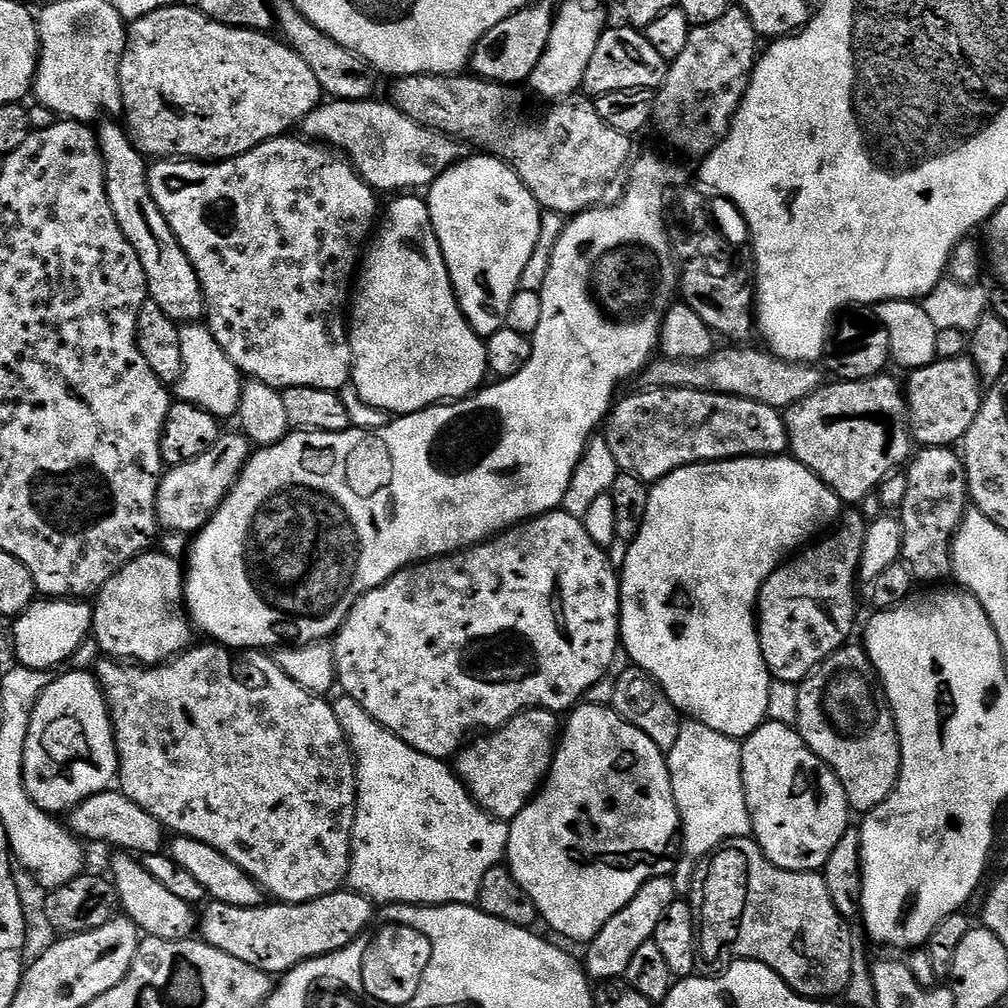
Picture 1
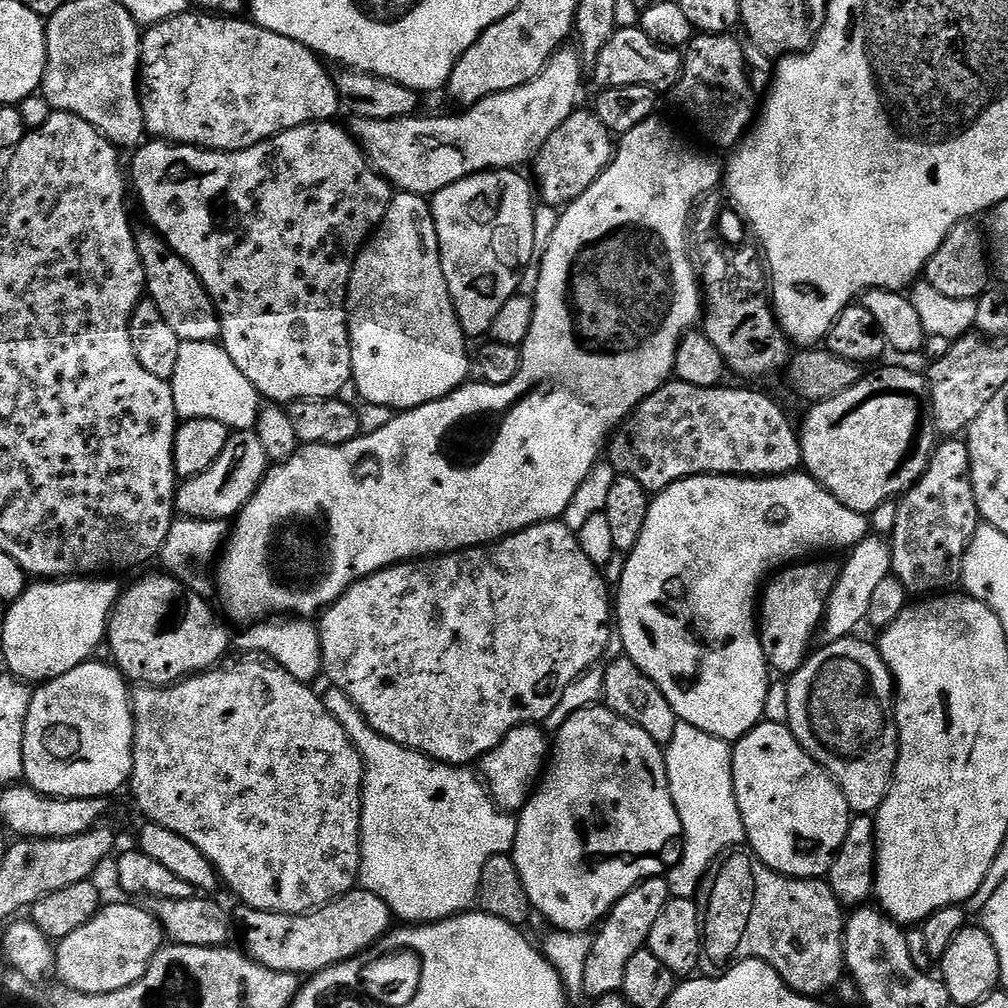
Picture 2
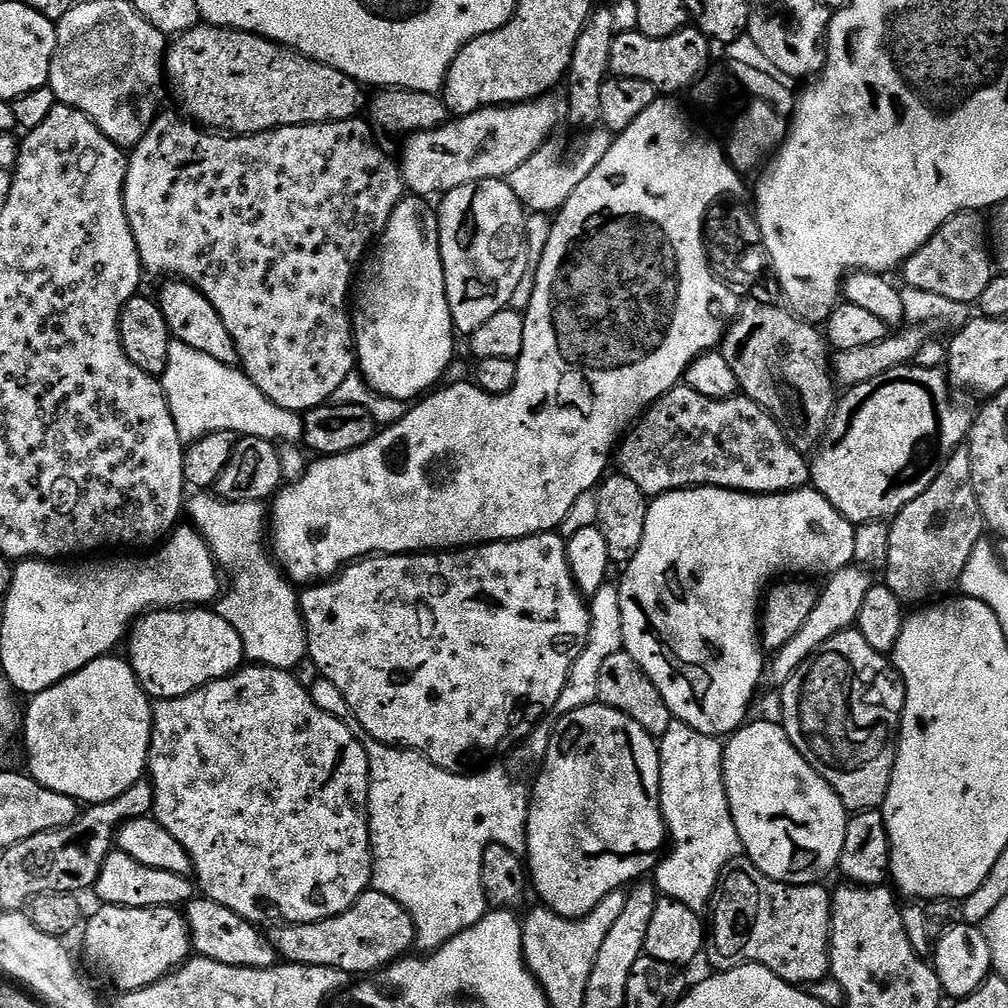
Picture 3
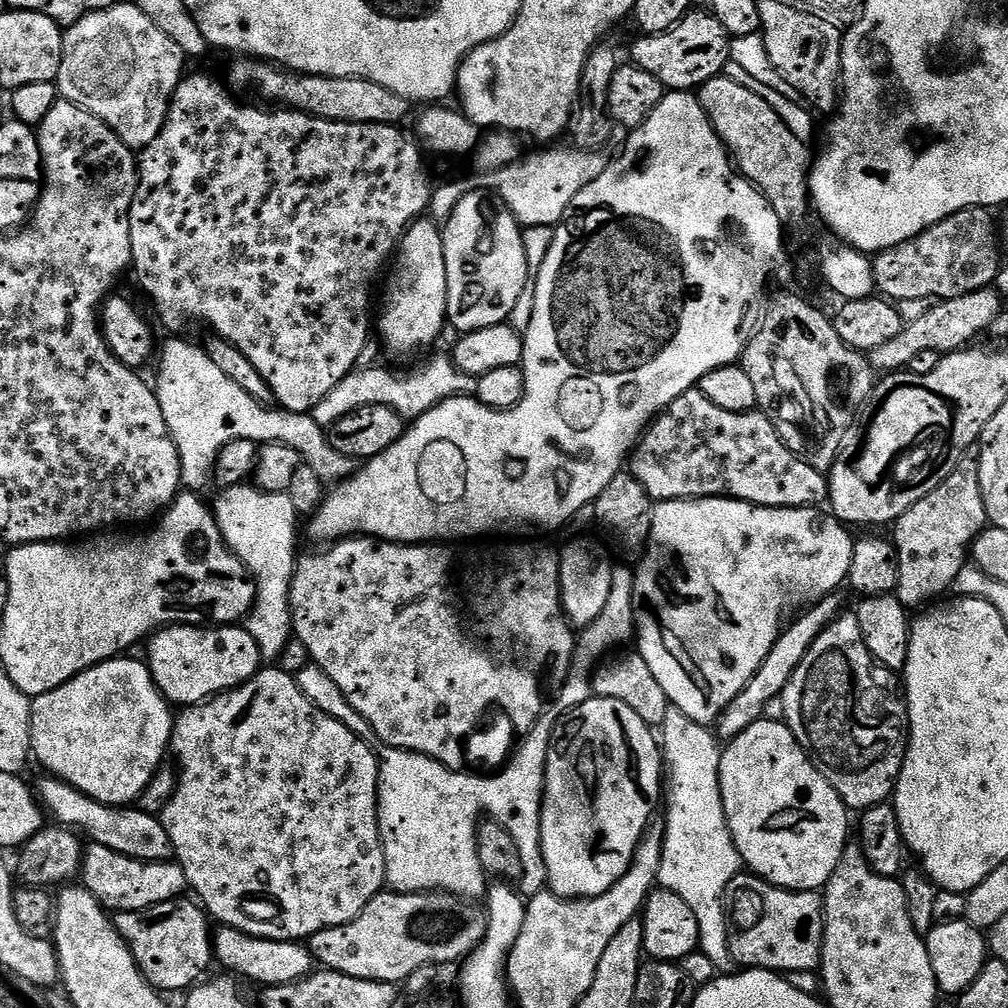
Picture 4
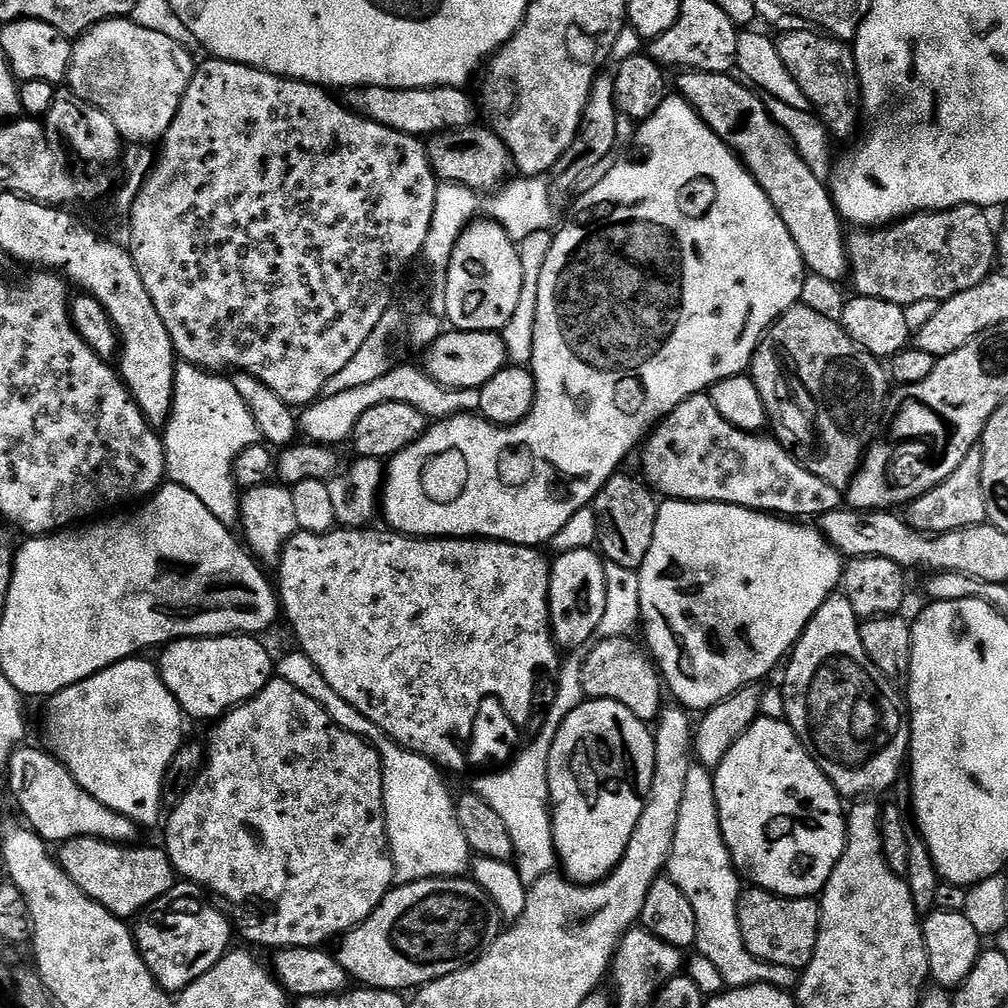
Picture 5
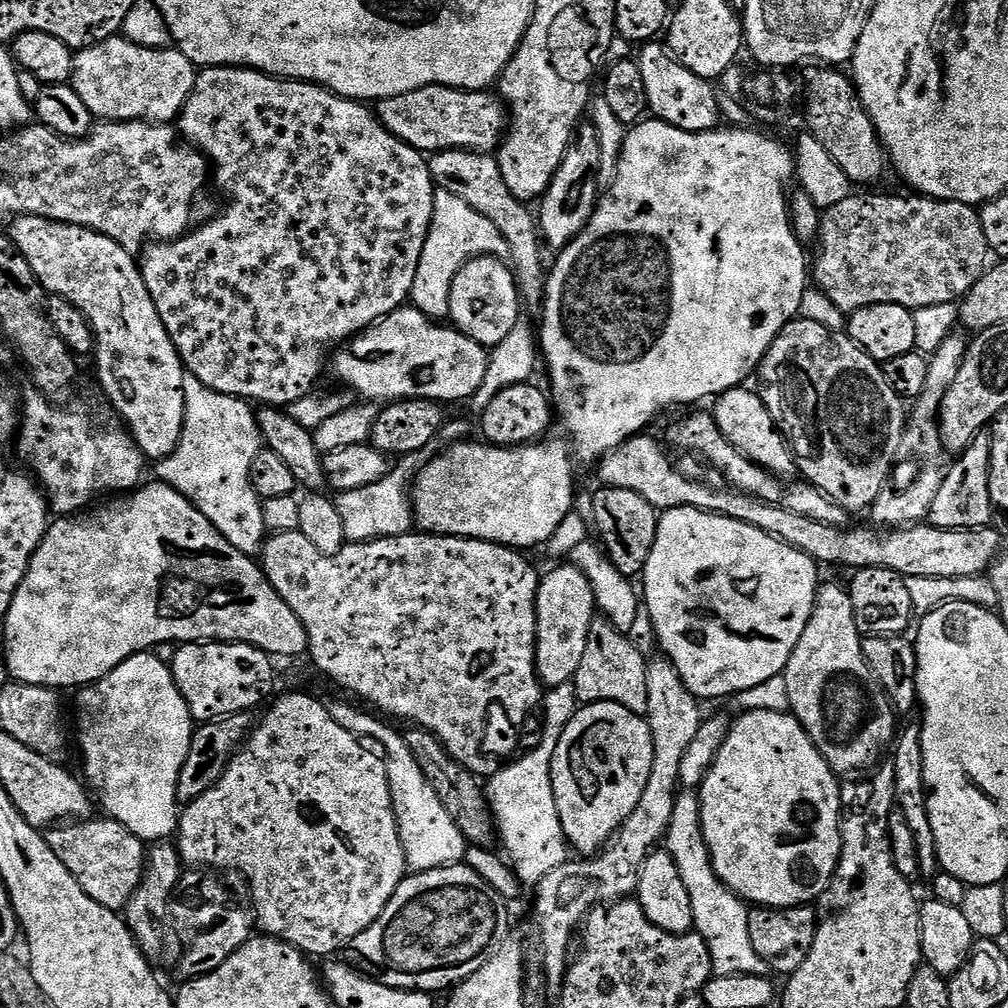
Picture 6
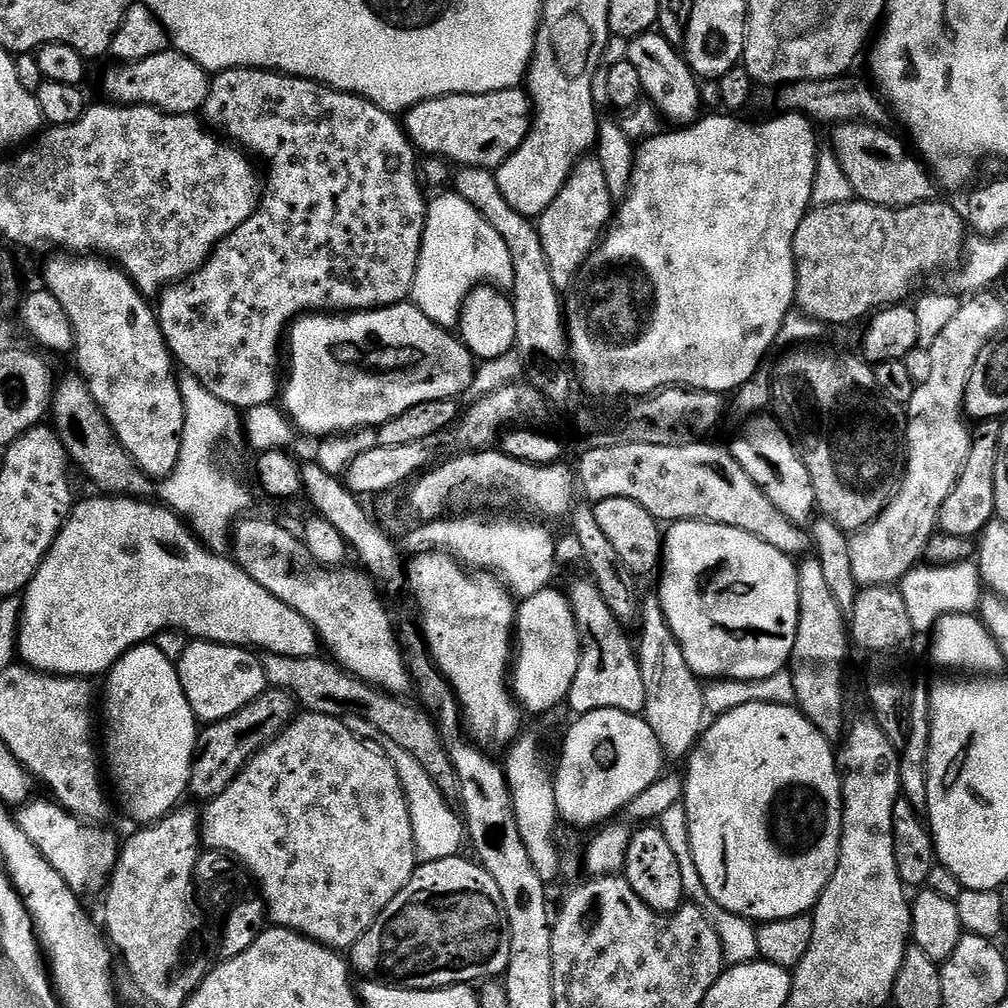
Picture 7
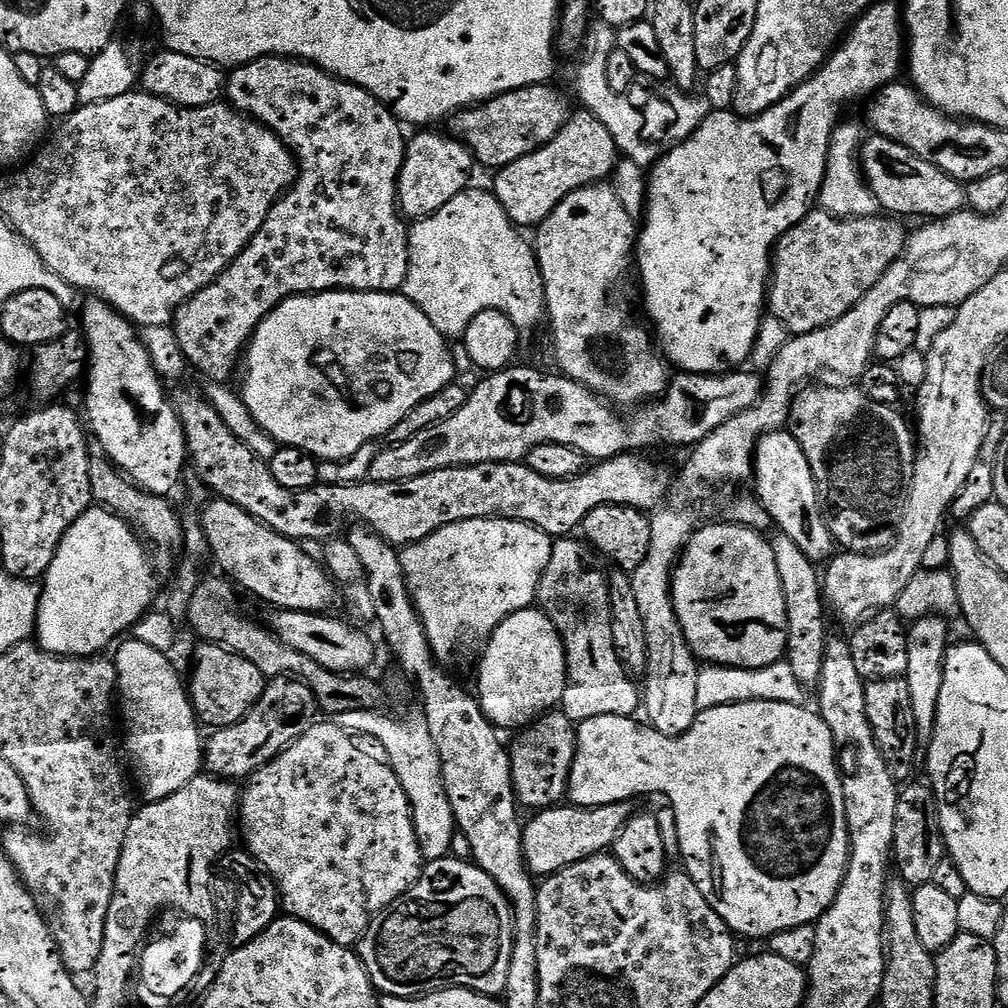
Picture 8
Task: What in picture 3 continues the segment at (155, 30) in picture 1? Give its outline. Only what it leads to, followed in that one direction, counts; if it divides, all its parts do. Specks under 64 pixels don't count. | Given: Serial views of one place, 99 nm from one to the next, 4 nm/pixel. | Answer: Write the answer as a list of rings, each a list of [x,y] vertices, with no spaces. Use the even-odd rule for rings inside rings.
[[[197,26],[188,32],[181,32],[171,41],[166,53],[166,76],[180,87],[183,111],[197,125],[220,134],[257,136],[260,132],[272,132],[275,128],[286,126],[354,120],[362,112],[361,85],[354,78],[342,74],[342,70],[334,70],[322,62],[311,60],[294,48],[286,48],[273,40],[233,28]]]

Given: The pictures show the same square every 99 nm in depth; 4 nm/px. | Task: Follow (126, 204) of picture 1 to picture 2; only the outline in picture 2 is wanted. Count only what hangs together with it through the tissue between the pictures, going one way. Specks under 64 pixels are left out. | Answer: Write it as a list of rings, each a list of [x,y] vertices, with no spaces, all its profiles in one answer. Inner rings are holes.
[[[144,226],[136,232],[136,249],[144,267],[144,287],[147,299],[158,305],[166,322],[178,334],[181,342],[216,342],[220,340],[220,315],[214,302],[202,286],[198,274],[177,254],[159,232]]]

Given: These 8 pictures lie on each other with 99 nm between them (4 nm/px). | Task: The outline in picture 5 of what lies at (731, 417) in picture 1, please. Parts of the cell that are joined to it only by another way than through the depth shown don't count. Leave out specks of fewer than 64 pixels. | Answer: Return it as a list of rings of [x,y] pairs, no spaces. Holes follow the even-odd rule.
[[[711,395],[692,396],[665,416],[643,441],[639,449],[643,479],[669,500],[733,504],[781,518],[818,518],[841,507],[841,489],[810,474],[779,440],[764,435],[744,432],[726,422],[714,410]]]

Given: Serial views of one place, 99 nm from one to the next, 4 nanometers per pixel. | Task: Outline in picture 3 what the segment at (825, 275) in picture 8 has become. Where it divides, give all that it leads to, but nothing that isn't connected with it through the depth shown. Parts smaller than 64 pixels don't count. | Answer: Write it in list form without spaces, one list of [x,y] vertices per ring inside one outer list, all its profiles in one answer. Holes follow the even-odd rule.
[[[969,210],[951,216],[930,238],[930,242],[915,252],[902,265],[903,283],[914,290],[943,294],[954,302],[972,306],[980,301],[986,286],[994,277],[994,252],[990,247],[990,224],[979,211]]]

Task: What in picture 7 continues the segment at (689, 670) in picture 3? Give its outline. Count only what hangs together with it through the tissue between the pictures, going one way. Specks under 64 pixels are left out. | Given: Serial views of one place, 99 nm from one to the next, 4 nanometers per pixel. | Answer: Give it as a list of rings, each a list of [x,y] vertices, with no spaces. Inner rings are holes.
[[[677,520],[667,529],[662,540],[662,571],[658,595],[660,605],[666,614],[666,622],[678,642],[682,646],[682,654],[686,654],[686,662],[692,673],[700,677],[701,681],[714,680],[761,680],[770,678],[774,674],[785,671],[791,661],[794,650],[794,638],[800,621],[800,599],[798,598],[797,563],[793,557],[782,554],[782,550],[774,550],[774,546],[766,546],[762,538],[754,538],[754,534],[746,534],[746,530],[738,530],[734,526],[711,524],[705,520]]]

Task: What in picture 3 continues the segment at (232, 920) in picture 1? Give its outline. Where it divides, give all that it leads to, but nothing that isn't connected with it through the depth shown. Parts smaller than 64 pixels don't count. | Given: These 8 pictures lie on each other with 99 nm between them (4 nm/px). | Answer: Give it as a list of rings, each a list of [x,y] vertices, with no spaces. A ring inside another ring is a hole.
[[[369,890],[363,892],[354,906],[334,918],[305,924],[281,923],[267,933],[277,957],[285,964],[330,966],[349,974],[372,974],[413,951],[416,927],[410,914],[394,898]]]

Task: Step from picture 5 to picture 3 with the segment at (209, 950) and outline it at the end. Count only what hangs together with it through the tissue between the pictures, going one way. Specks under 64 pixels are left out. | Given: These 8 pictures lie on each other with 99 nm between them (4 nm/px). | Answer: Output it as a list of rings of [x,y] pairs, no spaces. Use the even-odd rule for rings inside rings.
[[[106,904],[97,907],[97,912],[92,917],[87,917],[83,925],[84,952],[92,964],[105,968],[112,975],[112,980],[121,988],[124,994],[137,992],[162,977],[168,976],[185,960],[189,959],[192,952],[192,939],[188,933],[188,922],[185,913],[179,907],[175,908],[127,908]]]

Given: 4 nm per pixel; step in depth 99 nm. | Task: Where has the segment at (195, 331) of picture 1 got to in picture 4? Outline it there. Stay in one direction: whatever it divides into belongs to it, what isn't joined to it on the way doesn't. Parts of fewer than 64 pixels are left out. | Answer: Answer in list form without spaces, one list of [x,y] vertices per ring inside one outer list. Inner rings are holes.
[[[184,338],[168,339],[172,340],[166,341],[165,344],[163,341],[158,352],[160,369],[156,372],[156,380],[154,379],[154,391],[160,403],[162,418],[166,418],[166,426],[180,455],[180,478],[185,489],[201,490],[200,488],[210,484],[216,455],[222,450],[222,446],[235,440],[253,440],[257,446],[281,444],[298,450],[301,461],[307,467],[315,468],[325,486],[335,485],[357,471],[357,461],[350,459],[346,454],[338,454],[338,450],[330,446],[327,431],[311,414],[286,412],[259,404],[257,400],[250,398],[250,394],[246,394],[246,390],[242,390],[242,386],[237,386],[231,378],[226,378],[226,374],[222,374],[222,370],[218,370],[214,362],[210,362],[207,351],[201,345],[199,348],[196,344],[187,344],[186,341],[180,340]]]

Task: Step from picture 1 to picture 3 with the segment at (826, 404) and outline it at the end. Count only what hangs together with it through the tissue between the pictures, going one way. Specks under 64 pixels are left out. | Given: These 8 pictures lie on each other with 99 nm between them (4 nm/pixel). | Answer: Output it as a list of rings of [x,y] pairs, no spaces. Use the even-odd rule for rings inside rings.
[[[915,366],[886,370],[886,374],[879,378],[870,378],[870,382],[847,389],[832,413],[824,442],[815,453],[816,461],[811,461],[811,487],[822,493],[826,502],[830,502],[830,506],[834,506],[834,510],[851,524],[891,521],[907,504],[914,502],[914,498],[918,498],[938,474],[942,474],[942,466],[946,466],[948,459],[968,439],[973,413],[968,413],[952,395],[953,389],[941,369]]]

